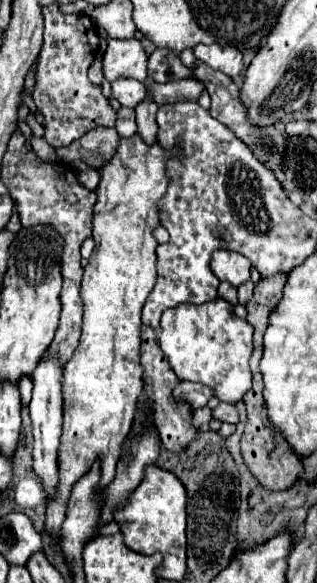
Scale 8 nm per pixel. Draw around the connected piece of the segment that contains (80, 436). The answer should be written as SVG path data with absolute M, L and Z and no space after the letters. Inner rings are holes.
M136 134L134 138L122 138L122 142L120 142L120 146L118 146L118 154L114 154L114 158L112 158L112 164L106 164L106 166L102 168L102 172L100 172L100 184L98 184L98 190L96 190L96 194L98 194L98 202L96 202L96 206L94 206L94 242L96 242L96 246L94 246L94 252L92 252L90 260L88 260L88 264L86 264L86 268L84 268L84 278L82 278L82 288L80 288L80 298L82 298L82 302L84 302L82 336L80 336L80 344L78 344L74 356L70 358L70 362L68 362L66 368L64 368L64 378L62 378L62 392L64 392L66 404L64 404L62 442L60 442L60 452L58 452L58 462L60 462L60 490L58 490L56 498L54 498L52 502L48 502L48 508L46 508L46 526L56 534L56 540L58 540L58 528L60 528L60 522L64 522L66 504L68 504L68 494L70 494L72 486L78 482L78 478L84 476L84 474L90 470L90 466L92 466L92 462L94 462L96 458L100 458L100 464L102 464L100 488L106 488L106 504L104 504L104 508L102 508L102 520L100 520L100 524L98 524L98 528L100 528L102 524L112 522L112 508L114 508L118 502L122 502L122 500L124 500L124 498L126 498L126 496L140 484L140 480L142 480L142 476L144 476L144 468L146 468L148 464L152 464L152 462L158 458L158 454L160 454L160 440L156 438L156 430L154 430L154 428L150 428L150 430L146 430L146 432L136 432L136 434L134 434L132 438L128 438L128 440L126 440L126 436L130 434L130 428L132 428L132 422L134 422L134 414L136 414L136 404L138 404L138 398L142 396L142 388L144 388L144 382L142 382L142 366L140 366L140 326L142 326L142 322L140 322L140 310L142 310L142 306L144 306L148 294L152 292L152 288L154 288L154 284L156 284L156 252L154 252L154 250L156 250L158 242L154 240L152 230L154 230L156 226L160 226L158 210L156 210L156 202L164 196L164 190L168 188L168 176L164 174L164 166L166 166L166 160L168 160L172 154L178 154L178 150L166 152L166 150L164 150L162 146L158 146L158 144L146 146L146 144L140 140L140 136ZM124 440L126 440L126 444L124 444ZM122 444L124 444L124 446L132 446L132 456L130 456L130 458L122 458L122 460L120 460ZM116 464L118 464L118 472L116 472ZM108 484L110 484L110 486L108 486Z

